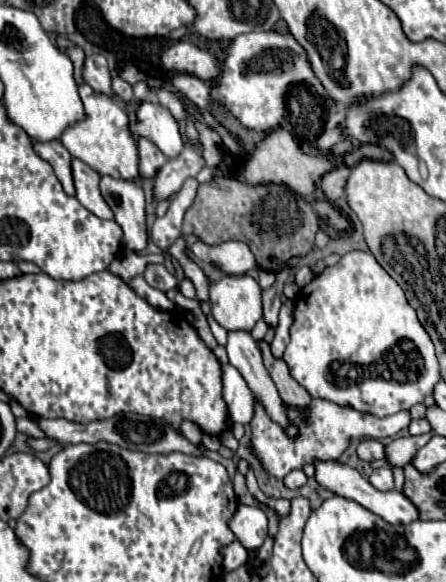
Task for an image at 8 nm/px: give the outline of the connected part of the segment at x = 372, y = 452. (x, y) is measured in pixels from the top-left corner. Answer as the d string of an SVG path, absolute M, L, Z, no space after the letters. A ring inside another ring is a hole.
M362 440L358 446L358 456L364 462L372 462L372 460L382 460L384 458L384 444L380 440Z

